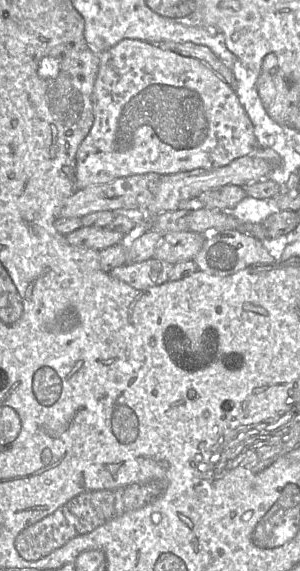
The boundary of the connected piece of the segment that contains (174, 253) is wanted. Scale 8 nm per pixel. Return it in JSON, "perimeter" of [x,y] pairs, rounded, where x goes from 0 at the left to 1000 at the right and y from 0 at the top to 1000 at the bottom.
{"perimeter":[[[587,405],[543,412],[517,436],[510,452],[547,455],[577,464],[623,455],[643,455],[673,434],[683,417],[673,408],[643,405]]]}

